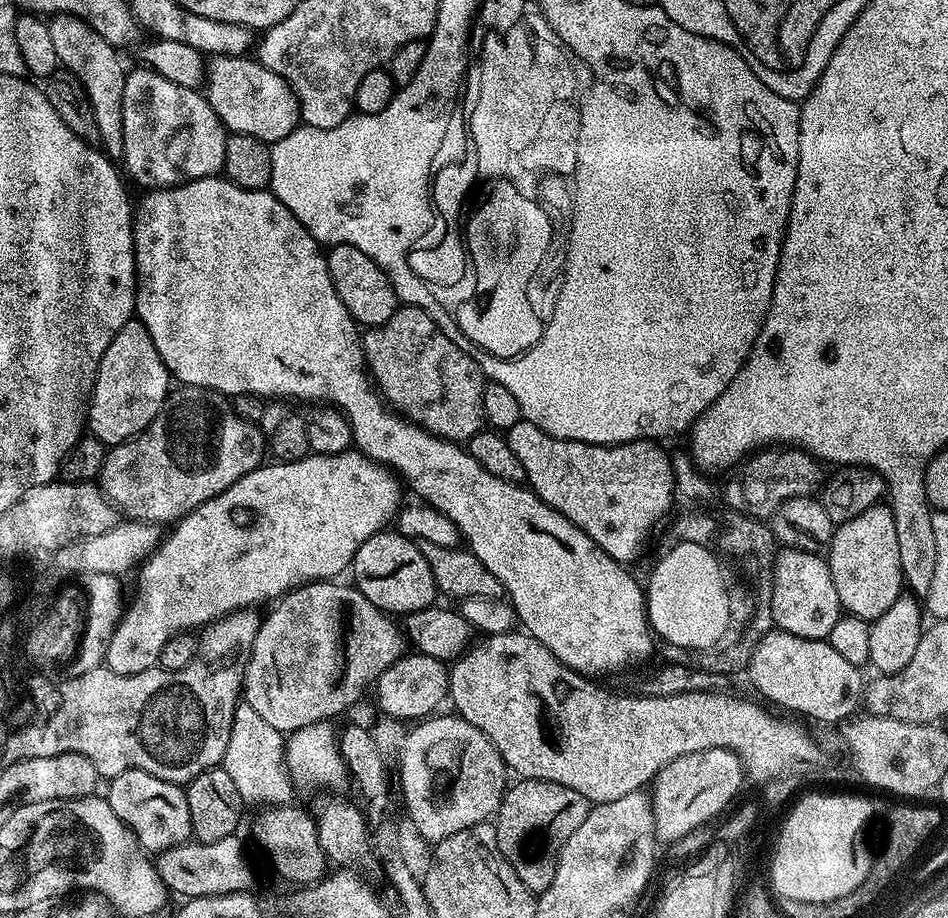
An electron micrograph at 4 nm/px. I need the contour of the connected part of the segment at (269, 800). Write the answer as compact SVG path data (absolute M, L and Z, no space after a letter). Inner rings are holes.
M241 700L236 704L234 722L231 723L229 741L220 766L233 779L243 803L287 805L293 799L292 792L296 788L284 761L285 743L283 733L263 721L249 703Z

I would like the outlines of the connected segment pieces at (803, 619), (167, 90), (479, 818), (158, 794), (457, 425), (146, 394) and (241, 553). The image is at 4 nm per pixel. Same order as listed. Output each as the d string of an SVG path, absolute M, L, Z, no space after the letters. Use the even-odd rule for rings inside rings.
M784 548L777 551L772 569L772 623L781 632L798 634L798 638L827 640L834 622L842 615L838 590L830 578L827 559L823 555Z
M136 66L136 69L129 71L124 78L124 89L122 90L122 134L124 135L124 154L122 163L124 163L123 171L132 175L132 180L136 184L141 184L144 190L155 190L158 188L177 188L179 184L189 184L195 180L201 180L207 176L215 176L223 173L224 159L226 158L226 142L229 133L224 127L224 123L218 118L218 114L214 114L214 110L210 106L207 96L201 94L197 89L187 88L186 86L178 86L174 82L170 82L170 78L162 78L162 74L158 74L154 70L143 66Z
M433 714L413 723L400 744L400 792L404 795L404 808L412 819L409 820L411 827L416 828L417 834L429 842L445 840L450 838L450 834L458 834L458 830L491 821L506 791L504 760L490 738L486 738L482 730L470 726L470 722L461 716L440 715Z
M126 770L110 779L108 804L136 835L148 854L159 854L193 839L188 793L181 785L146 774L146 770Z
M411 306L397 307L386 323L368 328L363 333L362 347L364 362L376 387L380 389L380 395L406 419L433 432L435 436L453 442L467 442L485 427L482 410L482 394L486 383L484 371L476 365L474 358L470 358L470 354L466 354L466 350L458 350L458 346L454 346L454 342L442 334L430 314Z
M130 319L118 334L114 334L114 342L106 346L106 354L102 354L102 362L96 371L96 384L92 388L90 403L86 409L86 428L91 435L100 439L106 446L121 444L131 440L133 436L140 435L154 422L158 410L162 410L170 391L170 373L158 350L154 346L154 338L150 338L150 330L138 319Z
M355 450L333 456L309 454L298 462L286 462L285 464L268 462L250 474L238 478L238 482L234 482L234 486L226 489L221 496L215 496L202 502L193 512L187 512L182 519L175 521L170 528L172 533L169 536L167 533L156 545L156 549L139 565L138 571L135 573L135 576L137 575L136 593L133 596L131 593L121 618L116 623L114 634L108 639L106 666L110 671L123 676L133 676L139 672L155 669L160 659L162 646L166 646L170 637L179 636L182 632L203 629L204 625L212 624L215 620L229 616L232 612L255 609L257 607L255 604L265 603L264 605L267 605L269 602L275 602L287 592L292 591L293 588L301 588L303 584L313 584L315 580L332 580L339 577L336 576L339 572L347 573L354 554L358 554L358 546L362 546L362 542L366 542L366 538L385 531L393 523L396 513L402 507L400 488L402 489L401 481L392 469L376 463L370 457L363 456L362 453Z

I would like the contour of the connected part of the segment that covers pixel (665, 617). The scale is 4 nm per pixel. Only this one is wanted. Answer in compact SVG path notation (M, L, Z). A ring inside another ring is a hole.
M685 540L670 549L657 562L648 584L646 582L648 621L655 635L681 650L712 642L724 628L726 596L723 585L726 581L717 555L704 546Z

